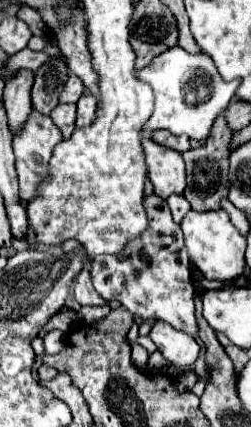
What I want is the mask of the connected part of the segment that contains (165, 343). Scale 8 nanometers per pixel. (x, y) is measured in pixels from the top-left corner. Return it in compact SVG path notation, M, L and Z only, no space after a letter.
M156 321L150 331L150 339L156 343L158 351L172 363L182 369L190 369L190 365L196 361L200 345L190 339L186 333L174 329L166 321Z

